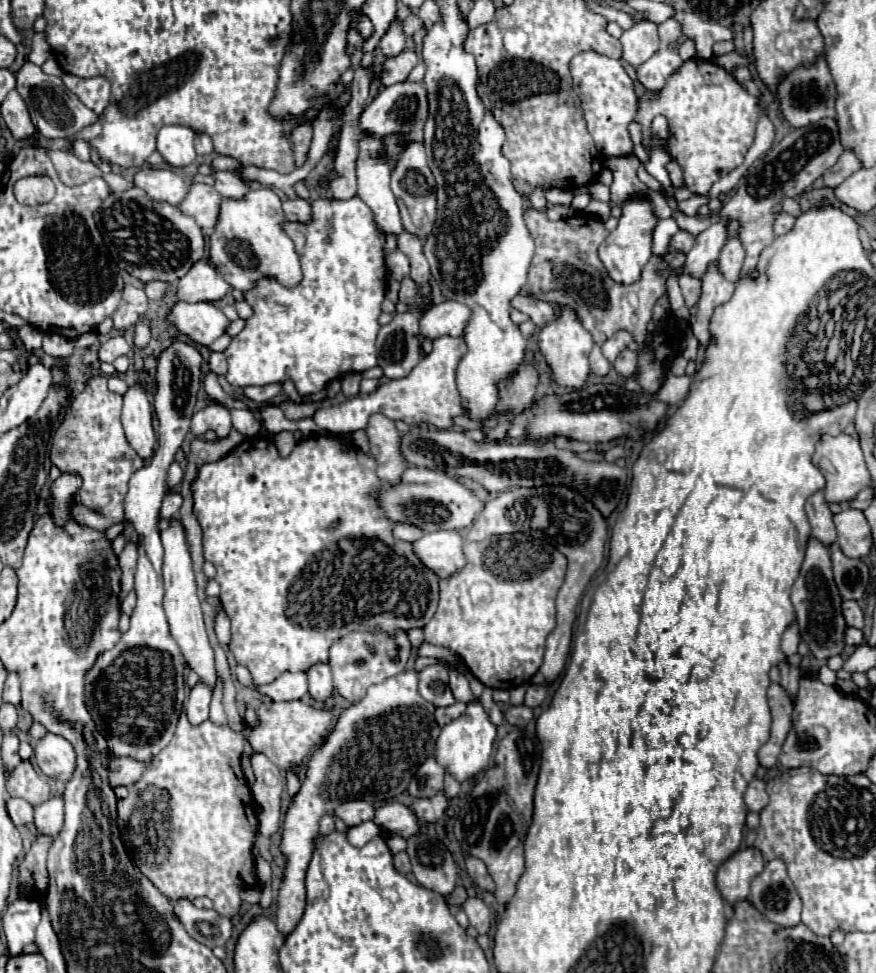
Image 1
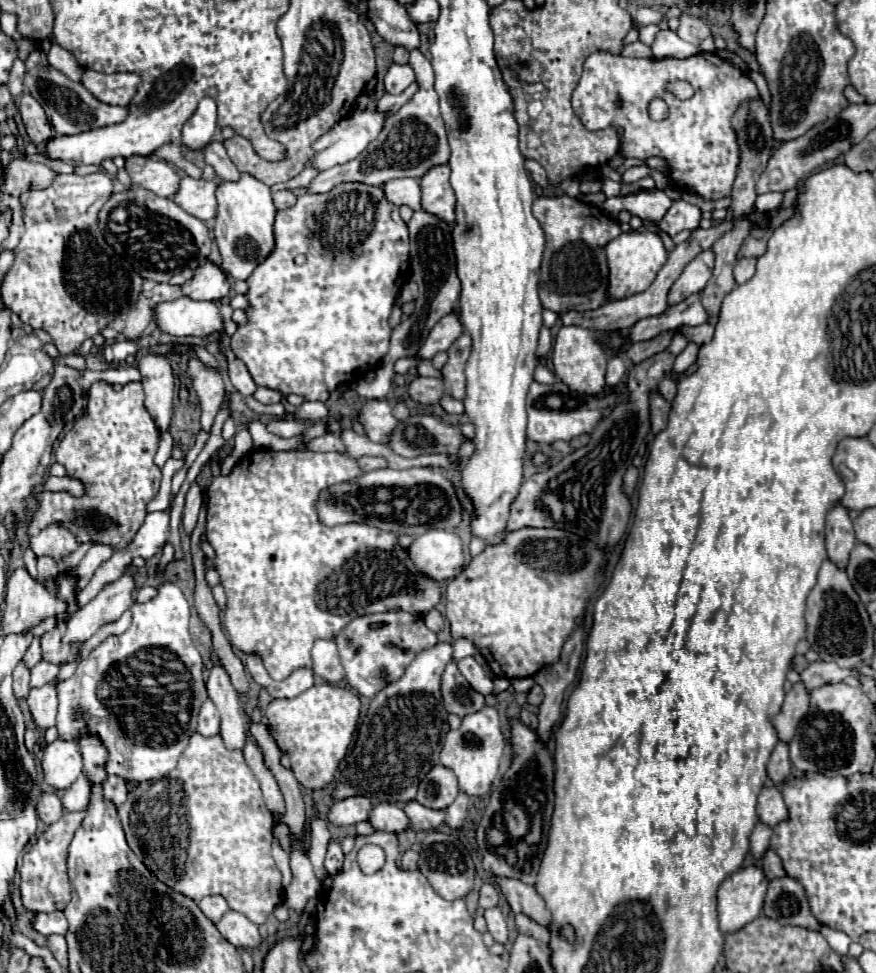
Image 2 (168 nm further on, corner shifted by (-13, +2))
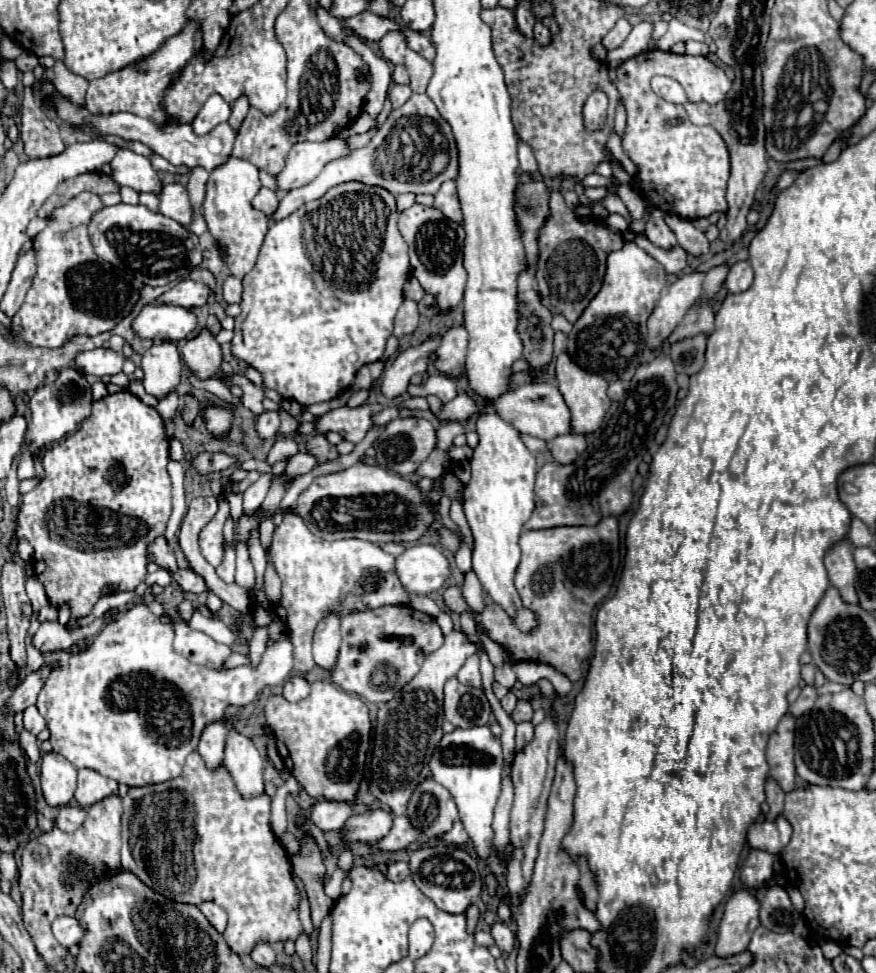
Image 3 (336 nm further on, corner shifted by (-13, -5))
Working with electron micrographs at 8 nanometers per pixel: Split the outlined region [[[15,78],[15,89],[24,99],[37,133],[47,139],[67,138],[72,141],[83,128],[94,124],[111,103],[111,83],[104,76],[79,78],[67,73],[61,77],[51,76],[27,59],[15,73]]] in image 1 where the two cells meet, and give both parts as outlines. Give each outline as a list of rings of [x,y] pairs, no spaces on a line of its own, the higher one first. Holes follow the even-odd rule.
[[[28,59],[15,73],[15,78],[17,80],[15,89],[24,99],[37,133],[47,139],[67,138],[72,141],[83,128],[98,120],[99,115],[95,114],[94,110],[87,108],[76,94],[67,91],[61,77],[45,74],[41,66],[33,64]]]
[[[63,73],[61,79],[67,91],[76,94],[87,108],[94,110],[95,114],[102,115],[102,111],[111,103],[111,83],[104,76],[79,78],[73,74]]]

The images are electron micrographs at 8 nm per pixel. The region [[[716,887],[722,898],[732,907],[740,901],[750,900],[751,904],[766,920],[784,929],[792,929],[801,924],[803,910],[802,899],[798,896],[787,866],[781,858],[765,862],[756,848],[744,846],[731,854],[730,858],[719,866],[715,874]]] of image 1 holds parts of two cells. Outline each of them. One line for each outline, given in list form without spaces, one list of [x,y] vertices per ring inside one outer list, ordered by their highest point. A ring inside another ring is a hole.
[[[744,846],[731,854],[715,874],[716,887],[722,898],[732,907],[749,900],[751,883],[764,869],[765,860],[759,850]]]
[[[781,858],[765,862],[762,873],[751,883],[749,900],[766,920],[784,929],[801,924],[802,899]]]

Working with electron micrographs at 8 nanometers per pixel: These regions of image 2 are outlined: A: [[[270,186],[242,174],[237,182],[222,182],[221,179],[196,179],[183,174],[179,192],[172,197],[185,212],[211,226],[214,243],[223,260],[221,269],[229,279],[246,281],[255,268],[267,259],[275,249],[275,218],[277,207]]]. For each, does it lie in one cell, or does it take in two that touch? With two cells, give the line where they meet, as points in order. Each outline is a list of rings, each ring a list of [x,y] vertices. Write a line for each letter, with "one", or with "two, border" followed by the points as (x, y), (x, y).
A: two, border (222, 182), (214, 192), (217, 206), (212, 226)

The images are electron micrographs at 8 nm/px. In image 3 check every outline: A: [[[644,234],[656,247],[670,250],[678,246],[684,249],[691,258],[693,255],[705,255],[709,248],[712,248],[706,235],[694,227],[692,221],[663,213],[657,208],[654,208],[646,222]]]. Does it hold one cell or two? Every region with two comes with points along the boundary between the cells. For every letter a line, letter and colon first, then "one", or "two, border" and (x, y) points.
A: two, border (666, 214), (663, 217), (664, 222), (674, 234), (675, 242), (678, 245)

